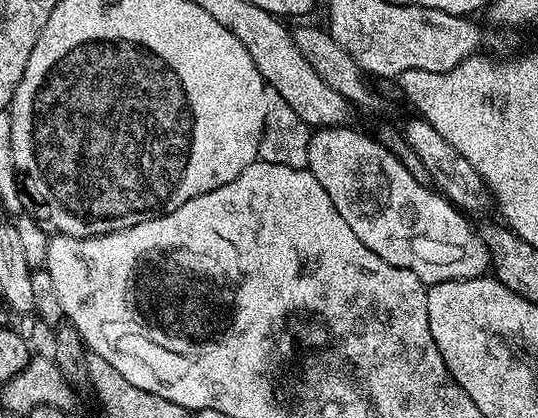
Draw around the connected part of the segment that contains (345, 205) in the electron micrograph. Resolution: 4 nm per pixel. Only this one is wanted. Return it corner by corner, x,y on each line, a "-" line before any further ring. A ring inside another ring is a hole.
352,125
321,127
312,131
308,154
307,170
318,177
318,185
330,193
334,209
342,213
342,218
350,229
354,229
358,241
362,241
366,249
378,253
382,261
398,269
410,269
410,273
417,275
426,285
487,276
490,271
488,250
479,230
468,224
469,216
449,202
440,191
429,184
414,181
410,169
406,169
406,165
402,165
390,149
380,144
379,139
368,135
355,131

